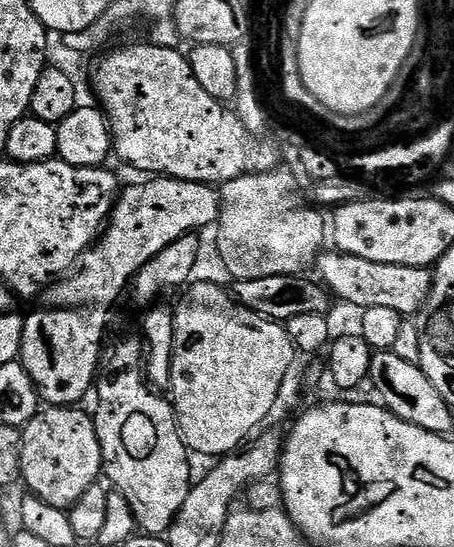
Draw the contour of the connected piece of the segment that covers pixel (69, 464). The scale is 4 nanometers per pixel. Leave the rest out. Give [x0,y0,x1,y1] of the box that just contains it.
[21,405,105,509]

